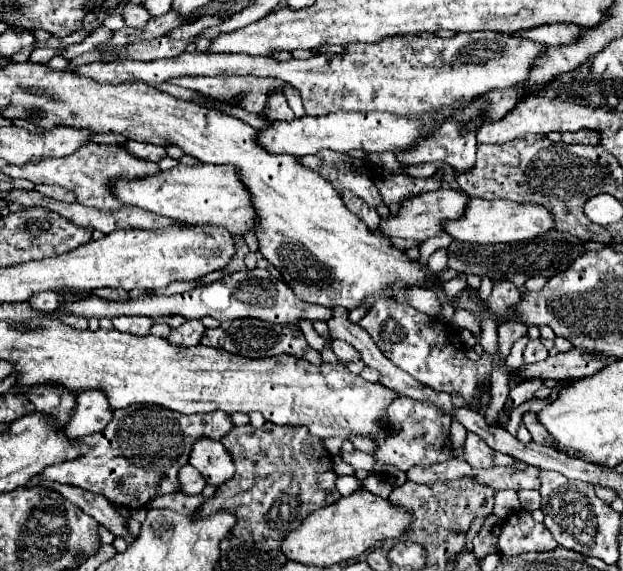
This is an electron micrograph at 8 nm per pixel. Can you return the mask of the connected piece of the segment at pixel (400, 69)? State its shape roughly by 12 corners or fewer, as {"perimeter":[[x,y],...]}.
{"perimeter":[[393,35],[339,55],[89,63],[99,83],[255,75],[307,115],[409,119],[511,87],[541,43]]}

